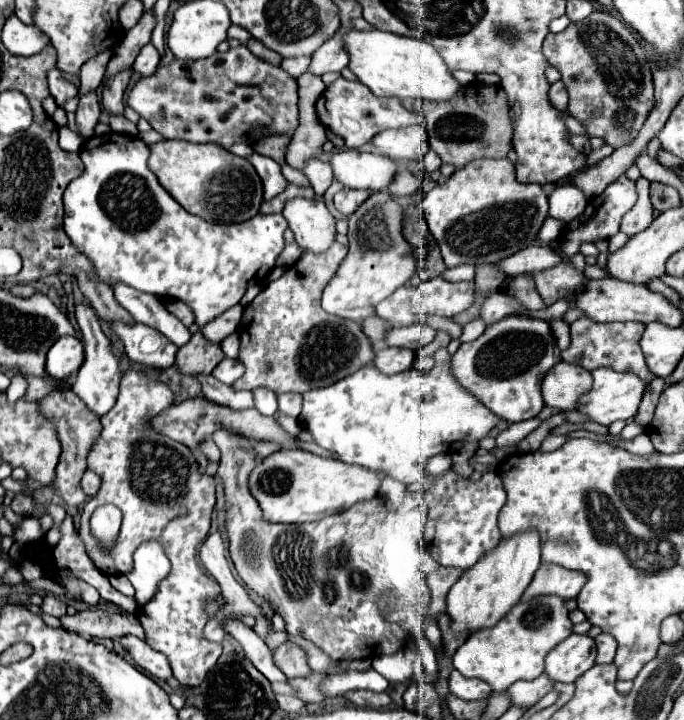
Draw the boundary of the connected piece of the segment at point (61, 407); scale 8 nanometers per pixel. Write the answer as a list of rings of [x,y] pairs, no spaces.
[[[52,391],[50,395],[46,395],[42,399],[40,405],[42,405],[40,409],[56,423],[58,437],[60,437],[60,443],[62,443],[62,455],[60,455],[60,463],[56,467],[56,479],[52,483],[52,489],[70,507],[80,507],[88,499],[80,489],[80,479],[86,471],[88,451],[98,441],[98,435],[102,431],[100,417],[92,415],[92,411],[86,407],[86,403],[82,403],[82,399],[78,399],[78,395],[74,395],[74,391]]]

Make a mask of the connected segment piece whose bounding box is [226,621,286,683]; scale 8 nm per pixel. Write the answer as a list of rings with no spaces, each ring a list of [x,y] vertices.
[[[226,621],[226,631],[242,645],[242,649],[246,651],[246,657],[268,681],[282,681],[282,683],[286,681],[282,671],[274,665],[272,649],[268,649],[268,645],[250,627],[242,625],[240,621]]]

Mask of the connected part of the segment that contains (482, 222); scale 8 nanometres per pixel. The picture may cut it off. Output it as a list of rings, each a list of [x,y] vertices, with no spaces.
[[[476,159],[462,169],[456,169],[452,177],[448,177],[446,181],[438,183],[432,191],[428,191],[424,195],[422,209],[430,233],[440,245],[446,267],[458,267],[464,263],[482,265],[482,263],[498,263],[534,243],[548,215],[548,197],[544,189],[536,183],[530,185],[518,183],[514,175],[514,165],[508,159]]]

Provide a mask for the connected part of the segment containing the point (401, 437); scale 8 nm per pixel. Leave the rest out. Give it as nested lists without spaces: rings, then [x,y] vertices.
[[[450,359],[436,363],[428,373],[420,373],[412,367],[404,373],[384,375],[374,365],[366,365],[362,367],[362,371],[356,371],[354,375],[348,375],[346,379],[340,379],[330,387],[308,391],[304,395],[300,419],[312,433],[314,443],[334,453],[336,459],[366,469],[384,471],[404,485],[412,483],[408,481],[408,475],[418,475],[424,469],[426,461],[440,453],[440,447],[444,447],[444,451],[448,453],[448,449],[458,443],[480,441],[488,437],[488,433],[502,421],[488,407],[482,407],[482,403],[478,403],[478,399],[474,399],[474,395],[470,395],[470,391],[466,391],[454,379],[450,371]]]

